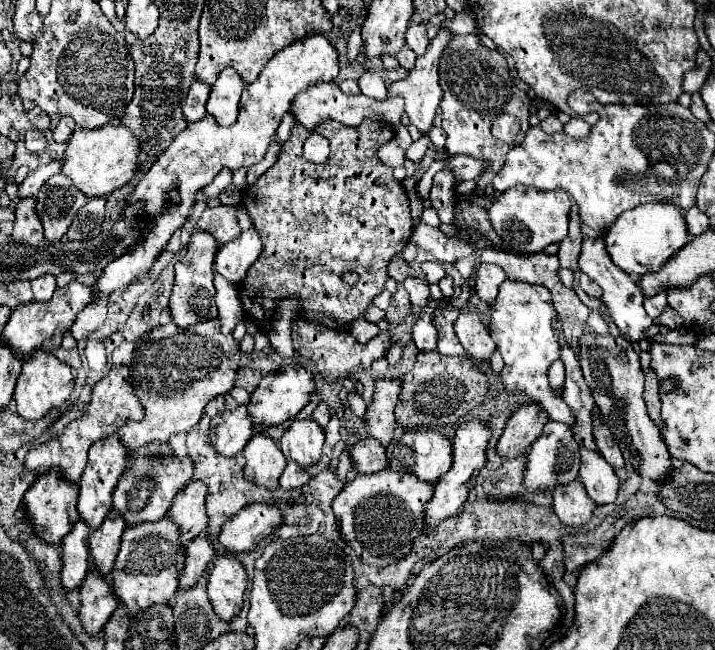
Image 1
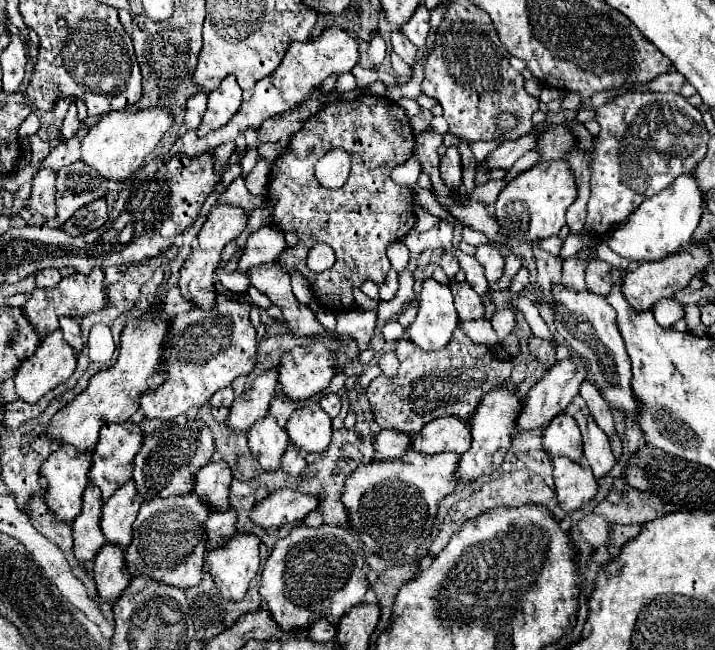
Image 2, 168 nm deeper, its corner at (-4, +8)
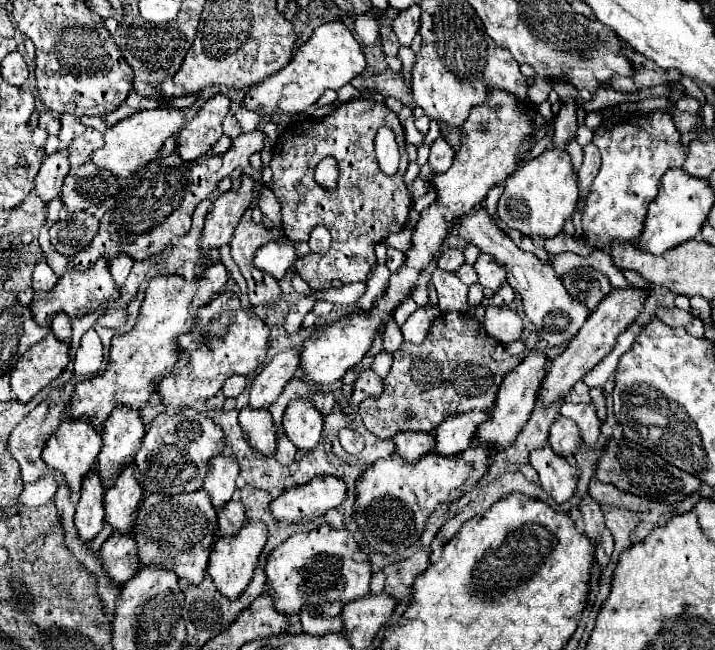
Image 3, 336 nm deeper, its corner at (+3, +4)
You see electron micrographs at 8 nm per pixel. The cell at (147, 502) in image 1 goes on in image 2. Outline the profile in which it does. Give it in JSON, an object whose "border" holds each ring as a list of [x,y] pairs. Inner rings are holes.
{"border":[[[188,419],[184,423],[172,421],[152,431],[144,437],[144,445],[134,461],[134,481],[138,495],[144,501],[150,501],[150,497],[176,497],[192,493],[196,473],[206,463],[210,463],[214,449],[214,435],[210,427],[200,419]]]}

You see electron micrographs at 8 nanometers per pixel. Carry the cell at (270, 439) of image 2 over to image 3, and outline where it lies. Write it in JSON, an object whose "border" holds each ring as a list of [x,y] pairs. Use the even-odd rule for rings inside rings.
{"border":[[[243,407],[239,413],[239,425],[245,433],[245,441],[263,457],[273,457],[277,447],[277,431],[267,409]]]}

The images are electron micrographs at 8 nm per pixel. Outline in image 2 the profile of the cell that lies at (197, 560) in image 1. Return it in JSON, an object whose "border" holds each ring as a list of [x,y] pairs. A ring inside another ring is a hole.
{"border":[[[232,509],[226,511],[212,511],[208,519],[208,551],[224,545],[232,535],[236,535],[236,513]]]}

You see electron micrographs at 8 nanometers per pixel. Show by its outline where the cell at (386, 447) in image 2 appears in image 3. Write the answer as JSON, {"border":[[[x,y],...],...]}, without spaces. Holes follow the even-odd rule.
{"border":[[[397,433],[397,437],[391,437],[395,445],[395,453],[399,457],[405,457],[409,461],[415,461],[417,457],[429,453],[433,449],[433,435],[431,433]]]}

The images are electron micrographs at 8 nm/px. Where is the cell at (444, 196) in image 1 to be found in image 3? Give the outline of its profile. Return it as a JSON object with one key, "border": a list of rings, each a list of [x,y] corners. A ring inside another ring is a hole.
{"border":[[[439,137],[433,145],[431,145],[431,155],[429,155],[429,167],[433,169],[433,173],[445,173],[445,169],[449,169],[449,165],[453,163],[455,151],[451,149],[451,145]]]}

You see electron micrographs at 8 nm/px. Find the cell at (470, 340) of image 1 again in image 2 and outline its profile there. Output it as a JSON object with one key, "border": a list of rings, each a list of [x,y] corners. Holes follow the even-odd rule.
{"border":[[[450,281],[450,291],[454,295],[454,307],[456,313],[462,321],[472,321],[472,319],[482,319],[484,313],[484,305],[480,295],[472,289],[472,285],[468,281]]]}

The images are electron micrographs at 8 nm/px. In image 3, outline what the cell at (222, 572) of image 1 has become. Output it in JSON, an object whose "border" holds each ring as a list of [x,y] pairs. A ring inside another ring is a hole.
{"border":[[[247,523],[247,527],[241,527],[237,535],[221,537],[215,541],[215,545],[211,549],[207,573],[213,579],[213,583],[221,595],[225,595],[233,601],[235,597],[239,597],[245,591],[245,587],[249,585],[249,581],[253,577],[253,571],[257,567],[257,557],[263,549],[265,541],[267,541],[267,527],[263,523]]]}

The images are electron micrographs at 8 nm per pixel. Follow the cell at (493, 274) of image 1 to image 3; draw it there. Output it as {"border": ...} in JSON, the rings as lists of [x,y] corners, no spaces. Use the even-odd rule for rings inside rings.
{"border":[[[479,253],[477,261],[475,261],[475,271],[479,275],[479,283],[483,287],[489,287],[491,291],[497,291],[501,287],[501,283],[505,281],[505,269],[499,267],[493,257],[485,255],[485,253]]]}

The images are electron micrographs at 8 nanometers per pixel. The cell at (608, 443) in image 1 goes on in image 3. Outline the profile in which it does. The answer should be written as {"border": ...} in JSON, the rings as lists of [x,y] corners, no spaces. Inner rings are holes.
{"border":[[[579,381],[569,395],[571,403],[591,403],[591,395],[589,395],[589,387],[585,385],[585,381]]]}

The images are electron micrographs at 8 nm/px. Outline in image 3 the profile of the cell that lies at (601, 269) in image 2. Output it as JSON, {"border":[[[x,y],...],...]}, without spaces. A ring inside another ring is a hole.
{"border":[[[593,267],[575,269],[563,275],[563,285],[569,289],[569,295],[573,295],[579,303],[589,307],[589,311],[593,311],[599,305],[599,301],[611,291],[609,279]]]}

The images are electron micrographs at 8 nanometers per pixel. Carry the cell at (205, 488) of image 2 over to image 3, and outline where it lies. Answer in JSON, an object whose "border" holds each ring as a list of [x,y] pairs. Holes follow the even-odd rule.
{"border":[[[217,455],[209,463],[203,489],[209,493],[215,509],[221,509],[235,495],[235,479],[239,475],[239,465],[233,457]]]}

